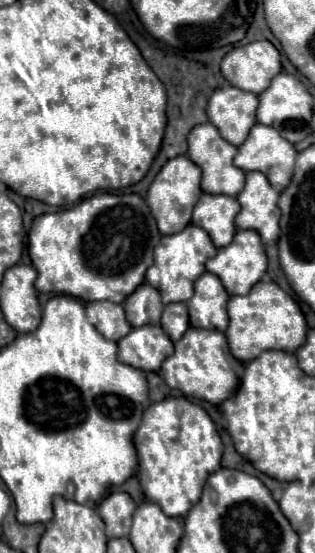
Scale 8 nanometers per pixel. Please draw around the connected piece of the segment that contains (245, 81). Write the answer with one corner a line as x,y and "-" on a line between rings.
268,40
250,42
230,50
224,56
220,70
232,86
260,94
270,86
270,80
282,72
280,52

